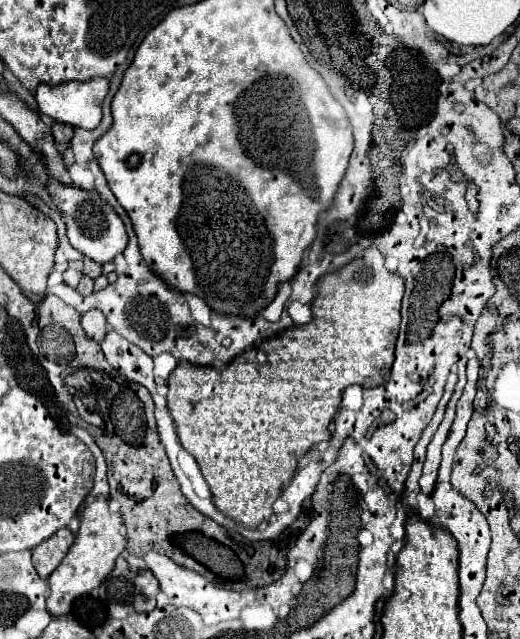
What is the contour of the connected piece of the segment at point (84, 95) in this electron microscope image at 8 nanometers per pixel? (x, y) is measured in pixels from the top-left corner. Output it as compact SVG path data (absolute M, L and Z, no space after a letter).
M90 79L88 83L64 83L64 87L38 87L36 101L40 113L52 117L58 123L80 129L96 129L102 121L102 103L106 93L108 93L106 79Z

